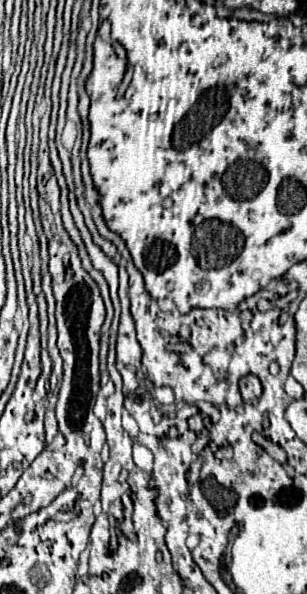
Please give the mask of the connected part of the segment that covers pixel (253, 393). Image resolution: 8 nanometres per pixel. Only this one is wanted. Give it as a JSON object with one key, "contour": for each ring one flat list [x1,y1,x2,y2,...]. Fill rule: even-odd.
{"contour":[[245,375,239,381,239,391,241,391,243,401,257,399,261,395,261,381,255,375]]}

